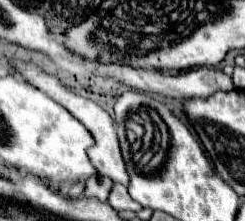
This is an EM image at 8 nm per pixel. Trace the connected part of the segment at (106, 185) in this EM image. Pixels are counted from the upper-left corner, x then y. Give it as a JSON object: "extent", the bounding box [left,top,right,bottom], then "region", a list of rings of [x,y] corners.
{"extent":[84,176,112,202],"region":[[[90,176],[86,180],[86,188],[84,188],[84,198],[96,198],[100,202],[108,200],[108,192],[112,188],[112,180],[108,180],[106,176]]]}

